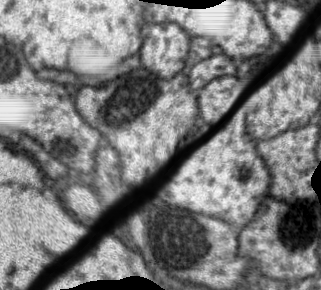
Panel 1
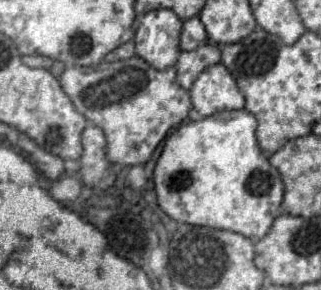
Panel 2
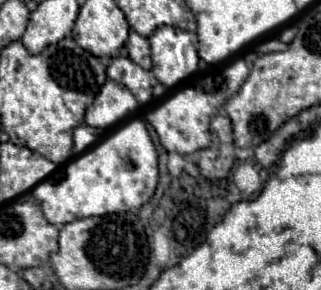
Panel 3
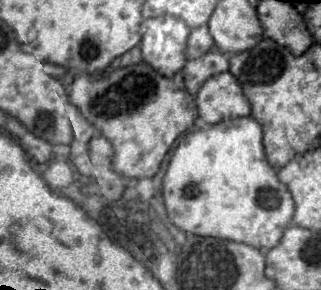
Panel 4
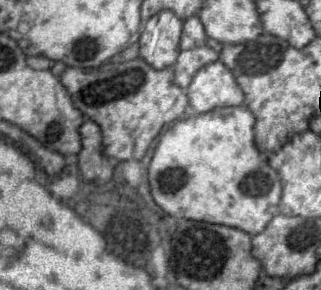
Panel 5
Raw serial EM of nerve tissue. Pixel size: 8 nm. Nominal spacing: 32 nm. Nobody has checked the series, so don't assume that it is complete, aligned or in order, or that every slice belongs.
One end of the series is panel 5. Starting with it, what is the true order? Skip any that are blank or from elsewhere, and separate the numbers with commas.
5, 2, 4, 3, 1

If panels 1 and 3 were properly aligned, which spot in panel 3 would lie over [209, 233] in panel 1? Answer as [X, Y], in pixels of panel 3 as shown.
[83, 235]

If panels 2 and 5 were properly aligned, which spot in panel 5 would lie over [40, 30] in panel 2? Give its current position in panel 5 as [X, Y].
[44, 34]

